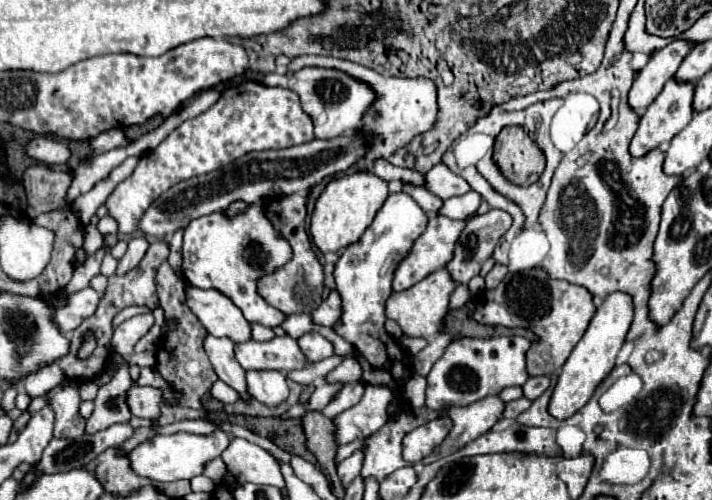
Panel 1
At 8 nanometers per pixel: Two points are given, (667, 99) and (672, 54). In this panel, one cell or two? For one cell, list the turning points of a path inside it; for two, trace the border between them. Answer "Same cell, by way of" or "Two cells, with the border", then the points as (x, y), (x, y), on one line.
Two cells, with the border (641, 115), (654, 102), (658, 94), (662, 92), (666, 82), (673, 79)

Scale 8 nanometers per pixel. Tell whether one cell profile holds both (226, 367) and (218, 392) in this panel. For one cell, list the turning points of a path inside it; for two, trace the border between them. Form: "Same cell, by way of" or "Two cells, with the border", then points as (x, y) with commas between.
Two cells, with the border (219, 379), (223, 380), (226, 384), (228, 384), (228, 386), (234, 388), (234, 390), (238, 392), (240, 398)

